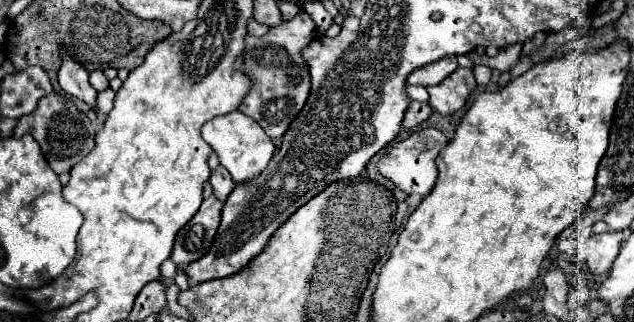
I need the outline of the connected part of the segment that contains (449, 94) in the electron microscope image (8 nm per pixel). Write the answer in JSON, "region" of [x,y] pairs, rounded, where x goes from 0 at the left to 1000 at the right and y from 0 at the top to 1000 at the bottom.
{"region":[[[719,211],[707,242],[700,242],[700,255],[672,273],[678,286],[675,323],[694,354],[716,354],[732,329],[748,273],[751,248],[744,211]]]}

